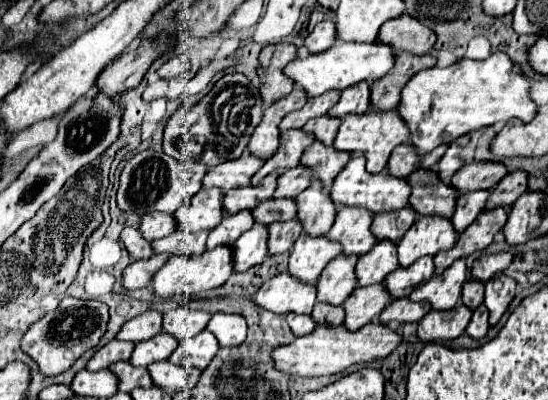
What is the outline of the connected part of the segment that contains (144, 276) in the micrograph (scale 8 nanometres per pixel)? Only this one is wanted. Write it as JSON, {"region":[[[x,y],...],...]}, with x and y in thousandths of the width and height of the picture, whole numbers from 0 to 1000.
{"region":[[[285,635],[270,650],[252,650],[252,655],[241,655],[237,665],[230,665],[223,680],[226,725],[248,725],[248,720],[270,715],[281,680],[288,680],[303,650],[307,650],[307,635]]]}

